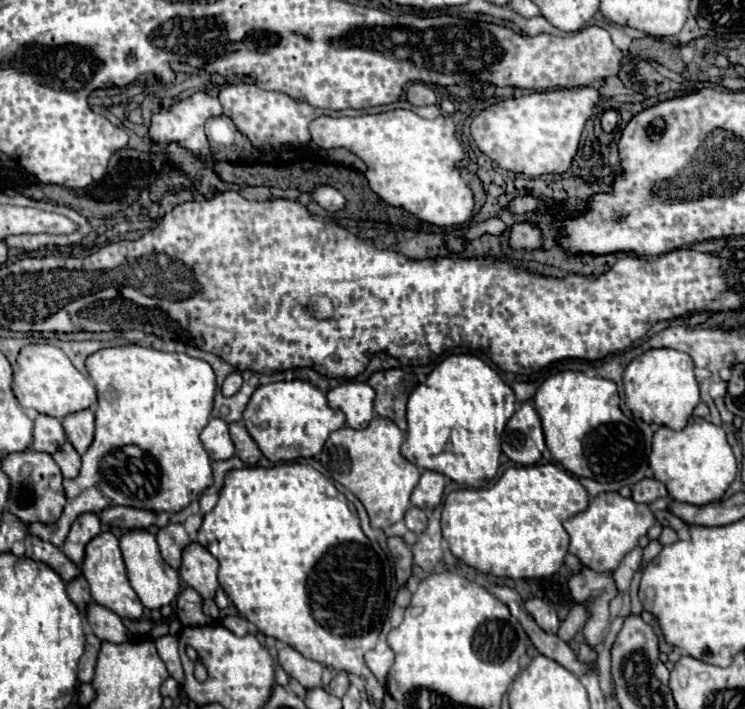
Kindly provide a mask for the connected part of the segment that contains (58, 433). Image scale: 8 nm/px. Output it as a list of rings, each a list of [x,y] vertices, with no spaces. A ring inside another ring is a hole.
[[[39,414],[35,418],[35,430],[33,430],[33,448],[37,452],[55,454],[57,448],[65,444],[65,430],[63,424],[47,414]]]

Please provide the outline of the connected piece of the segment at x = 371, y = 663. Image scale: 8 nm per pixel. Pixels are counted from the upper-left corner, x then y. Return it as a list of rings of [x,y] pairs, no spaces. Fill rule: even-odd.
[[[383,648],[383,650],[371,650],[367,652],[365,656],[367,660],[367,666],[371,668],[371,672],[377,676],[377,678],[385,678],[393,666],[393,650],[391,648]]]

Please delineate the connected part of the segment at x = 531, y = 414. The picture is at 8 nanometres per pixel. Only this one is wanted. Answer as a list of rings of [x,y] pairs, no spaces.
[[[521,404],[503,432],[503,452],[517,464],[537,464],[545,442],[541,440],[541,420],[531,404]]]

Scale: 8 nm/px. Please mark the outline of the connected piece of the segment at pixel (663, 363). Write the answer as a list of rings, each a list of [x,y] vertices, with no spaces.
[[[671,348],[647,350],[633,358],[623,372],[625,404],[635,418],[647,424],[667,426],[671,430],[683,430],[691,418],[695,406],[701,402],[699,382],[695,378],[695,364],[691,356]]]

